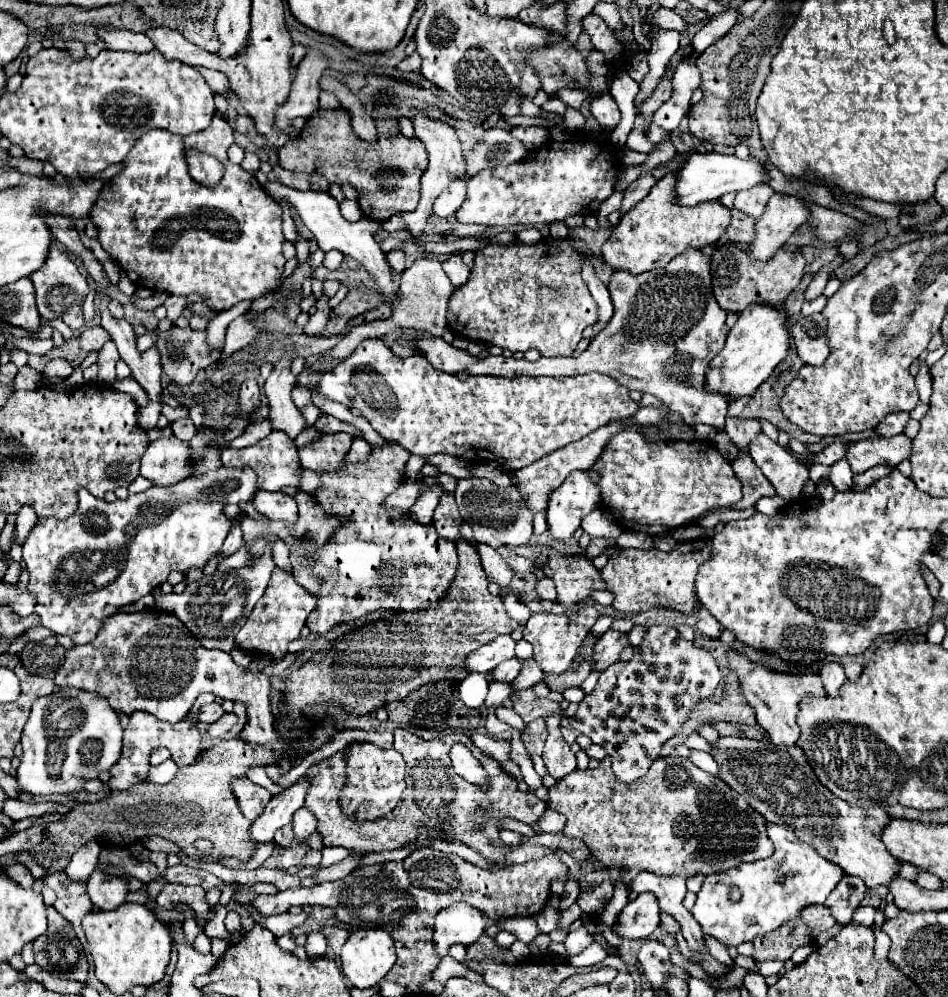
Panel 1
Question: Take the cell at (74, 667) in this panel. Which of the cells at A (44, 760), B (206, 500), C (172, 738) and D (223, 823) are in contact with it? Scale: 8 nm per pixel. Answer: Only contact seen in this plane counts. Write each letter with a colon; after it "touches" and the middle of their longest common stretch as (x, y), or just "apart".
A: touches (94, 692)
B: touches (98, 630)
C: touches (156, 716)
D: touches (260, 744)

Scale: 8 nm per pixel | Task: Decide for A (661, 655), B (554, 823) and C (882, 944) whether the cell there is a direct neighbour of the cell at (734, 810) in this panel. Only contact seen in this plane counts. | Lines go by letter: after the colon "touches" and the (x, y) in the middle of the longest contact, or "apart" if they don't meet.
A: touches (633, 780)
B: touches (559, 813)
C: apart

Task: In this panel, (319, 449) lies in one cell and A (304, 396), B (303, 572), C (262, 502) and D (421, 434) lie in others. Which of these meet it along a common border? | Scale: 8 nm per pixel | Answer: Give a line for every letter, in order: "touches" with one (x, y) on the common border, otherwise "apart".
A: apart
B: touches (331, 470)
C: apart
D: apart

